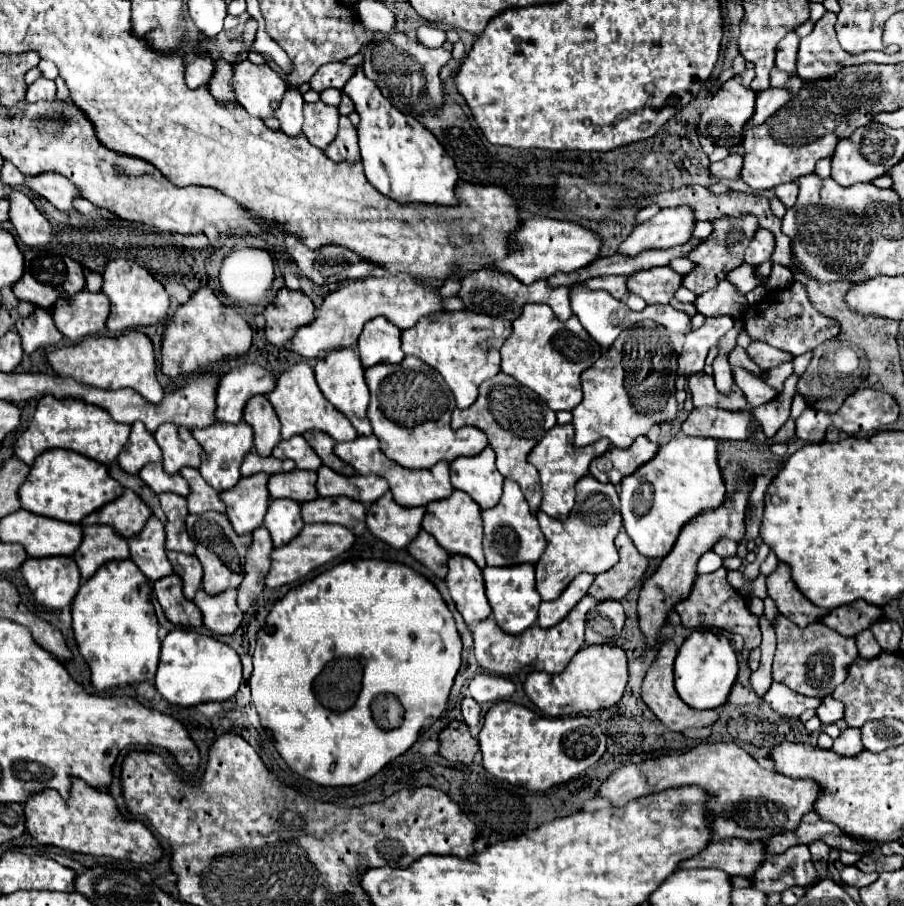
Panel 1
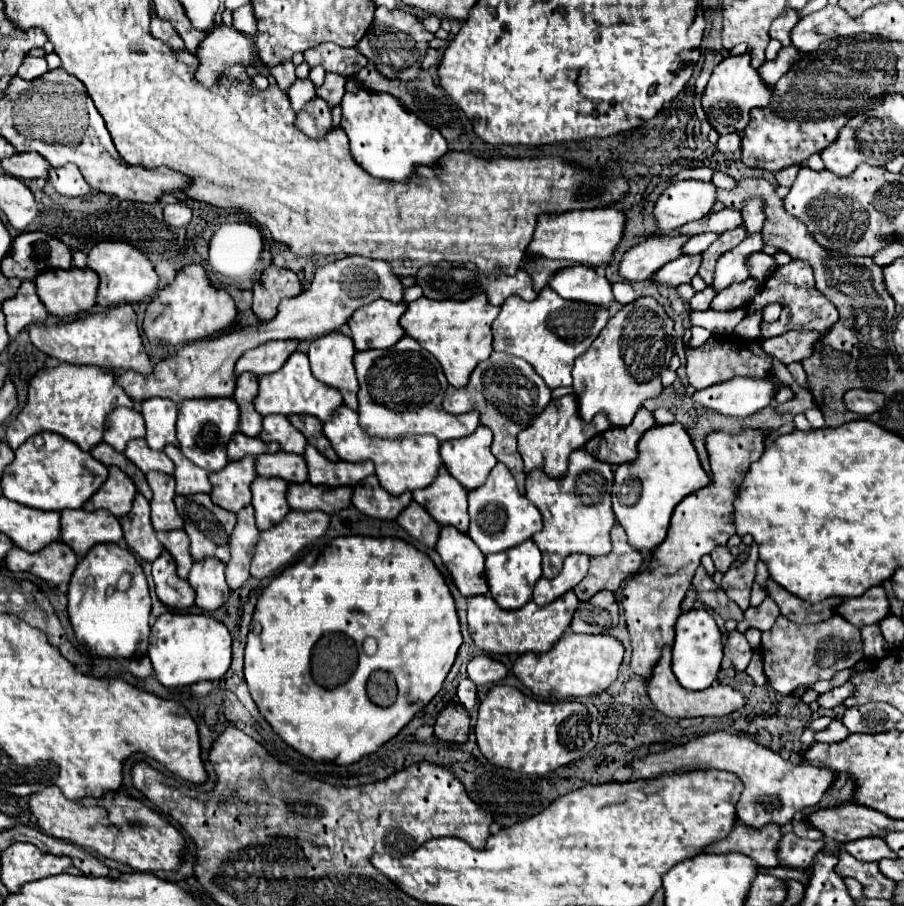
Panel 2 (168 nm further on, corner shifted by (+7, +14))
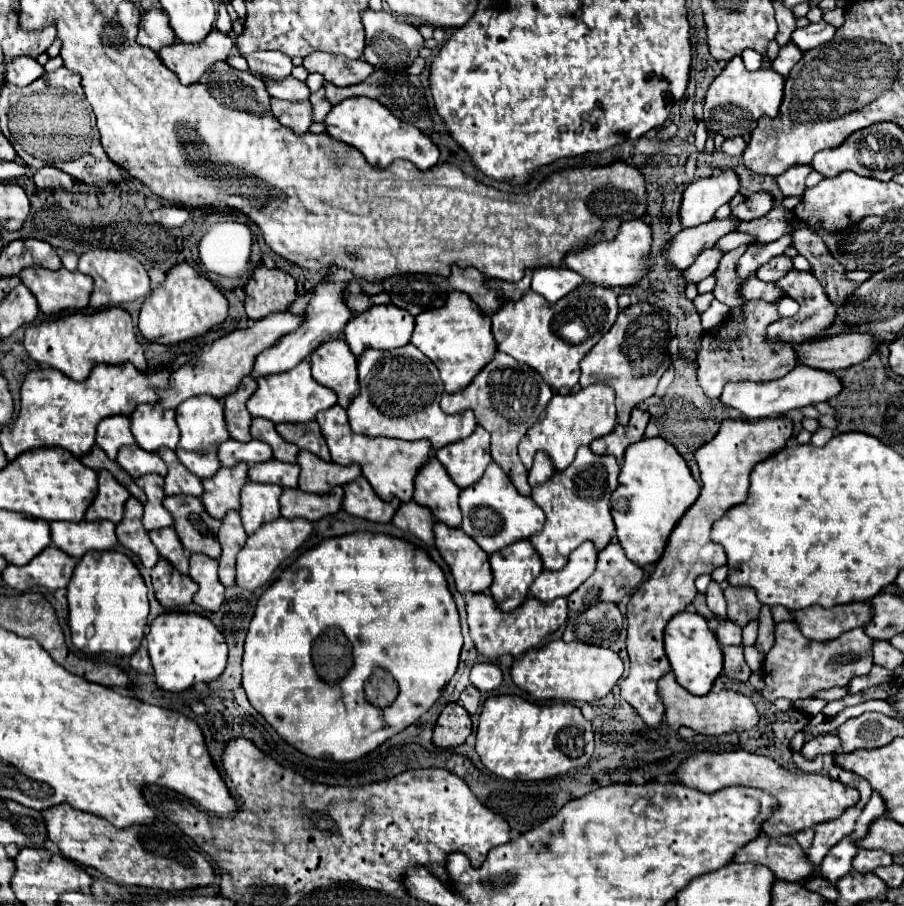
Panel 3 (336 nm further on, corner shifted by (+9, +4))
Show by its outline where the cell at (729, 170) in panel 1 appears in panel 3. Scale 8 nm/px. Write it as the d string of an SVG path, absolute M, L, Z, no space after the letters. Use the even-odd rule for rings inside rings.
M734 137L734 139L726 139L722 143L722 151L728 155L742 155L746 149L746 141L744 137Z

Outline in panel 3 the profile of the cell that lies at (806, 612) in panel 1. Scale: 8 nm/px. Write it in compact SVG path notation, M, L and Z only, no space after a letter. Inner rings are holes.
M848 603L832 609L808 607L794 611L796 623L812 641L832 641L850 629L868 625L872 615L872 603Z

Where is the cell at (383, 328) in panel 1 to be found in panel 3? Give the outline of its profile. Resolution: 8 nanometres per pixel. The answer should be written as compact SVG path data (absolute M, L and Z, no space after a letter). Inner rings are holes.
M374 305L360 315L354 315L344 335L354 355L364 349L396 349L410 343L414 317L394 305Z

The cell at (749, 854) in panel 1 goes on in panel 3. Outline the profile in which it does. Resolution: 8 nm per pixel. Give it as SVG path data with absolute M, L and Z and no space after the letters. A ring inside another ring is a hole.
M760 835L738 851L736 863L760 863L774 871L776 879L784 881L806 881L816 869L806 859L806 851L796 843L794 837L768 837Z

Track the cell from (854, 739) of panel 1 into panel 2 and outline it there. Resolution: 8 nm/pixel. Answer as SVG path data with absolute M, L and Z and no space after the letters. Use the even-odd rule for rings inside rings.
M832 719L832 723L826 729L822 729L822 731L816 733L816 741L822 741L822 743L838 743L838 741L846 739L848 735L850 733L844 727L844 723L840 719Z

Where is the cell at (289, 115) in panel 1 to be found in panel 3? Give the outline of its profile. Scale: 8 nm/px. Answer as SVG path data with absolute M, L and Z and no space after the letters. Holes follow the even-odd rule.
M260 51L246 57L248 67L254 75L282 79L292 71L292 59L280 51Z

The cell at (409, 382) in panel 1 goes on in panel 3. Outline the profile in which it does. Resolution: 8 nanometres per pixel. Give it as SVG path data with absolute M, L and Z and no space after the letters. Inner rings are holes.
M412 343L390 349L376 351L368 349L358 357L360 373L360 395L348 407L348 419L354 433L360 435L382 435L394 439L430 439L432 449L454 443L472 435L476 419L472 411L448 415L440 409L442 379L438 367L424 357Z

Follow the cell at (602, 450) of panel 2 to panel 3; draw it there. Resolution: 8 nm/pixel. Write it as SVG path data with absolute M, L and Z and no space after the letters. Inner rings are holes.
M634 409L632 415L630 415L630 421L628 425L620 427L616 425L606 437L600 437L596 441L590 443L590 449L598 455L614 455L616 459L622 459L624 457L624 451L642 439L644 435L644 429L650 421L650 413L644 411L644 409Z

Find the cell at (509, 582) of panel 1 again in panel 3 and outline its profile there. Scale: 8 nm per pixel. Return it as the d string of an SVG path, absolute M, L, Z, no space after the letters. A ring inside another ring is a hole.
M522 539L520 543L512 543L512 547L504 547L504 551L496 551L496 555L490 557L490 565L494 573L490 593L502 611L512 611L522 605L528 597L530 583L544 569L530 539Z

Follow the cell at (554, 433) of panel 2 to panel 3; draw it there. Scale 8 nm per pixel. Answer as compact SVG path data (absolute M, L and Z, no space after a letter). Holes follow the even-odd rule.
M594 383L592 387L584 387L570 395L556 393L548 407L544 409L544 415L528 429L524 439L518 445L518 453L526 469L532 467L532 459L536 451L546 451L558 471L566 469L576 455L576 449L582 445L590 445L594 439L608 435L616 425L616 407L614 407L614 391L608 385Z

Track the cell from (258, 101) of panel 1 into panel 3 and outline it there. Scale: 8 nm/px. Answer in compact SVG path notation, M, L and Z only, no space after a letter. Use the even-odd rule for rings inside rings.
M218 29L210 31L200 43L172 43L158 51L160 61L178 75L180 83L192 85L200 75L210 69L216 61L224 61L234 51L234 41L220 33Z

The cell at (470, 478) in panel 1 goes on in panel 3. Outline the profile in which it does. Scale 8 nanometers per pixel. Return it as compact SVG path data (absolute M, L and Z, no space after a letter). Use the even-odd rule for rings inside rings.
M476 425L476 431L468 439L442 447L436 451L436 457L446 467L452 481L460 489L466 489L482 477L484 469L492 461L490 433L484 427Z

